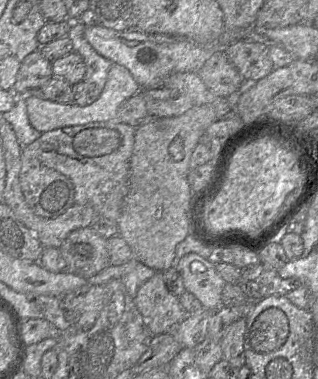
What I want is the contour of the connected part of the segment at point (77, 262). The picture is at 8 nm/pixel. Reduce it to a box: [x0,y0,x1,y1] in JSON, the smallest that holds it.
[58,226,109,278]

